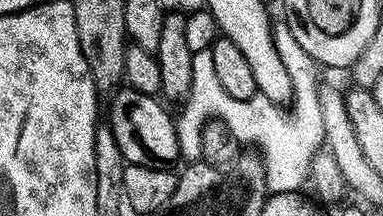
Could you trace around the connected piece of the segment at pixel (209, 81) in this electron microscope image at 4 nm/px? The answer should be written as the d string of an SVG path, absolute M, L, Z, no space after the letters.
M279 20L272 25L274 32L274 46L277 54L281 58L281 64L285 65L285 70L289 72L291 82L297 87L297 102L299 98L299 117L295 120L295 125L289 124L283 116L282 107L265 97L264 94L256 92L249 100L236 100L222 88L221 82L214 72L213 54L211 49L202 49L201 52L193 54L193 84L190 85L190 94L186 102L182 105L180 116L176 117L176 128L180 155L189 162L198 161L202 152L202 130L205 123L211 120L219 120L226 124L234 138L242 145L257 146L258 153L263 160L263 167L266 172L266 186L268 193L279 194L293 192L298 193L301 187L306 186L310 179L311 164L314 157L325 144L324 124L322 121L319 84L316 82L316 72L319 72L317 64L312 60L301 44L293 37L293 32L286 21Z

